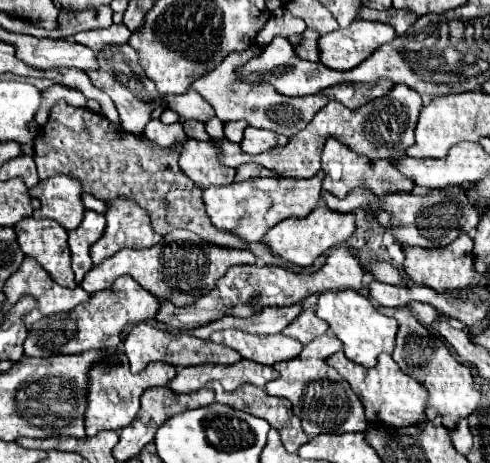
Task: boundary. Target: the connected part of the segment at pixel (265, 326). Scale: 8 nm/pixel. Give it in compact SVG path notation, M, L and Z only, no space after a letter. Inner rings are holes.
M296 303L294 307L286 307L286 309L274 309L274 307L266 307L262 313L252 315L248 319L238 319L238 317L222 317L214 323L196 327L192 331L184 331L192 337L198 339L210 339L210 335L214 331L222 331L222 329L238 329L244 333L252 333L252 335L274 335L274 333L282 333L282 329L302 311L302 303Z

